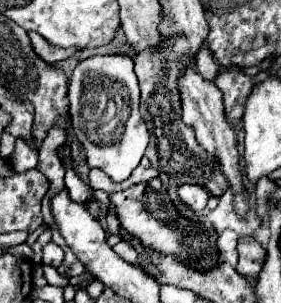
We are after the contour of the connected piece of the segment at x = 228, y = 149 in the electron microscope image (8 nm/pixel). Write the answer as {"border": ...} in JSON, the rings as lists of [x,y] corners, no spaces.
{"border":[[[186,69],[186,73],[180,77],[180,95],[182,95],[182,119],[186,125],[194,127],[196,131],[196,139],[198,143],[210,153],[214,155],[220,165],[222,165],[222,173],[228,177],[232,189],[234,189],[234,207],[240,215],[246,213],[248,209],[248,195],[242,187],[242,181],[240,181],[240,169],[238,169],[238,147],[236,147],[236,131],[232,129],[232,125],[226,121],[226,115],[224,115],[224,109],[222,109],[222,91],[210,83],[210,81],[204,81],[202,75],[194,69]]]}

